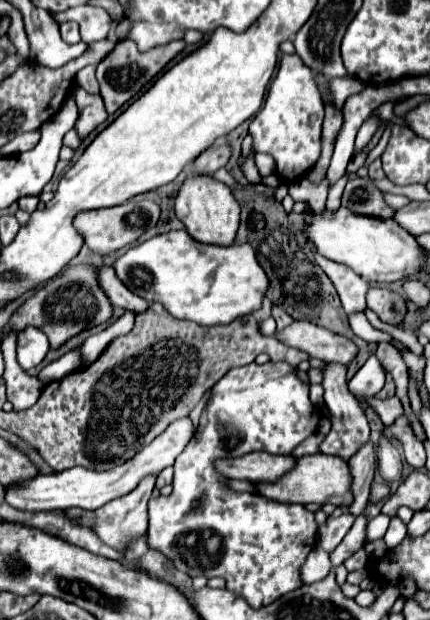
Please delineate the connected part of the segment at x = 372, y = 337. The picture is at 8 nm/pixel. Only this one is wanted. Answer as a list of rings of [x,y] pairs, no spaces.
[[[362,313],[350,315],[350,327],[352,327],[352,331],[354,331],[358,337],[362,337],[362,339],[368,341],[368,343],[372,343],[372,341],[388,341],[388,343],[392,343],[392,337],[386,335],[384,331],[374,329]]]

